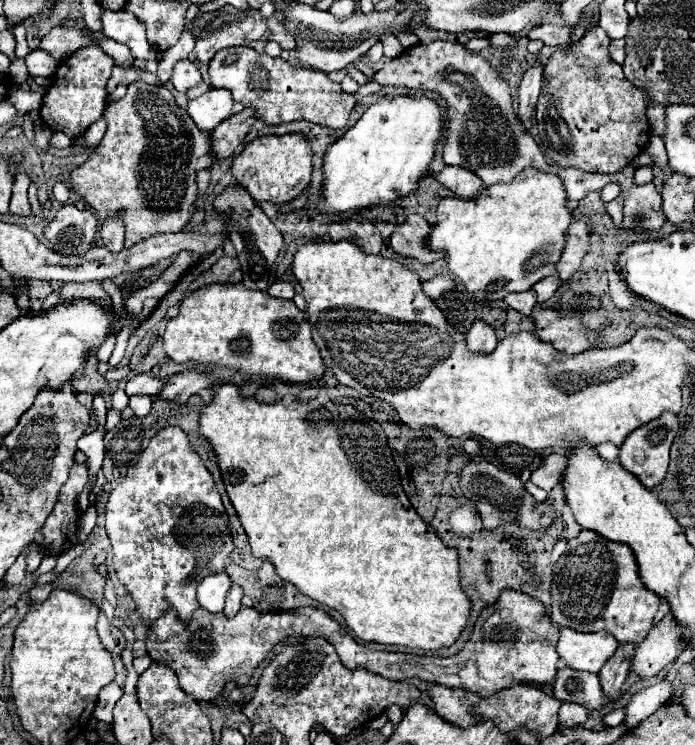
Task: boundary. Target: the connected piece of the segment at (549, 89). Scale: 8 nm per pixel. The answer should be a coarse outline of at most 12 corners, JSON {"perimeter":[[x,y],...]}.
{"perimeter":[[593,26],[545,66],[535,118],[561,168],[613,174],[651,138]]}

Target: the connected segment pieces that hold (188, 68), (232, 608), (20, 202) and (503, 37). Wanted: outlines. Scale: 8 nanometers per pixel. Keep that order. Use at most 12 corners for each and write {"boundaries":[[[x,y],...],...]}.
{"boundaries":[[[183,58],[173,66],[169,82],[187,92],[199,80],[195,62]],[[233,584],[227,602],[225,616],[235,616],[239,612],[243,590]],[[19,170],[9,214],[33,216],[27,200],[31,180]],[[492,34],[489,44],[499,48],[513,48],[515,38],[509,34]]]}

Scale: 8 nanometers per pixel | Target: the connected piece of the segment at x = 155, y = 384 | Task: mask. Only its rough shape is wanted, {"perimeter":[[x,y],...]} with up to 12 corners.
{"perimeter":[[137,374],[127,380],[125,392],[157,396],[165,380]]}

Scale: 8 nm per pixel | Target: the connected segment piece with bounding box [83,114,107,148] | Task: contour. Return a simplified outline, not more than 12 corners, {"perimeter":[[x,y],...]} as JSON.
{"perimeter":[[104,114],[89,126],[85,148],[97,146],[105,134]]}

